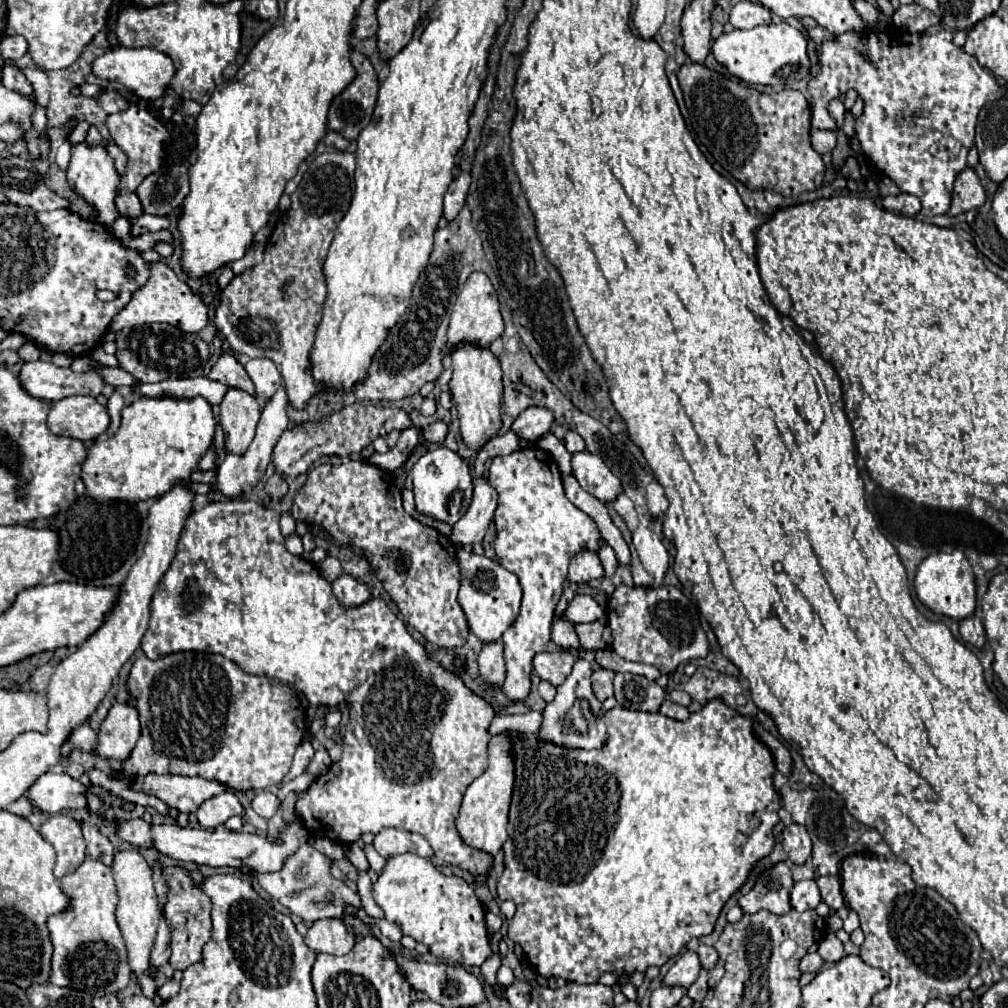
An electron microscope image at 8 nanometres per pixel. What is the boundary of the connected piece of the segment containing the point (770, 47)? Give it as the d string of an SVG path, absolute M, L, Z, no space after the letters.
M786 22L720 34L712 44L712 54L722 66L728 68L732 76L754 86L784 86L788 80L794 84L810 72L806 38Z

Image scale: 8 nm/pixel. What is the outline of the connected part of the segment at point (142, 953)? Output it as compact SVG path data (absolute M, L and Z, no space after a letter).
M130 850L130 852L118 852L112 864L112 872L114 872L114 880L116 880L116 888L118 888L118 908L116 908L116 920L118 926L122 930L122 936L126 940L126 948L128 948L128 964L136 976L136 982L142 990L144 996L152 998L156 994L156 982L154 976L150 972L150 956L152 956L152 948L154 948L154 940L156 940L156 928L160 922L160 906L156 900L156 892L154 892L154 884L152 884L152 870L148 866L148 862L140 856L140 852Z

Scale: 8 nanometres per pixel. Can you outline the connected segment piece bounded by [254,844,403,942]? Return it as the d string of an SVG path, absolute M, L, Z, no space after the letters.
M304 844L298 848L296 854L290 856L290 860L286 860L284 868L280 872L274 874L254 874L260 882L260 886L280 904L284 904L292 914L298 914L302 920L306 922L314 922L320 918L340 918L342 916L342 904L348 902L352 906L358 908L358 916L368 922L379 927L383 936L387 937L393 942L399 942L403 936L400 928L388 922L386 919L374 919L366 916L362 904L360 904L360 896L346 886L344 882L332 878L330 874L330 860L318 852L312 844Z

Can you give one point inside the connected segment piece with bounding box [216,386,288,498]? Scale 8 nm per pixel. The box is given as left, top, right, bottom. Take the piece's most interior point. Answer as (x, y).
(236, 475)

